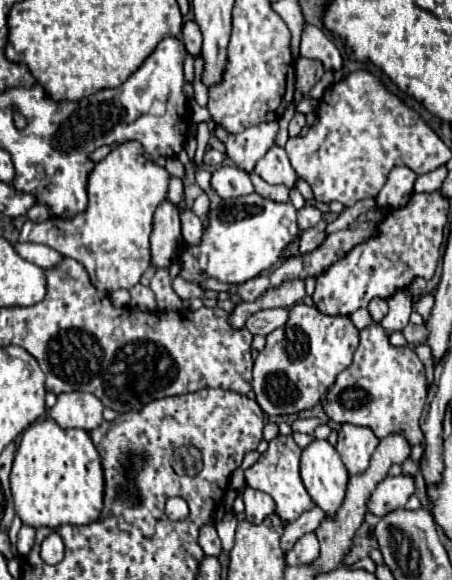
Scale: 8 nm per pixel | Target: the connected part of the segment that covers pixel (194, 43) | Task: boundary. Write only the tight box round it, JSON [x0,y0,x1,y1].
[183,21,201,57]

